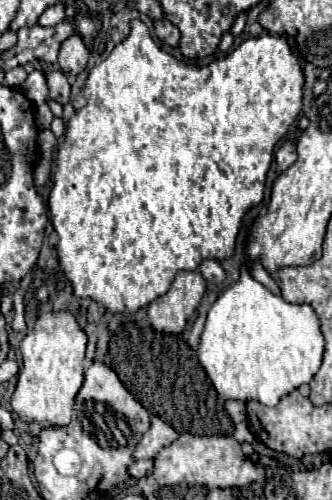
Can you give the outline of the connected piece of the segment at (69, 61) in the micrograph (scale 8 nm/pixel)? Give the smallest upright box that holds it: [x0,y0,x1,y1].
[58,33,90,79]

